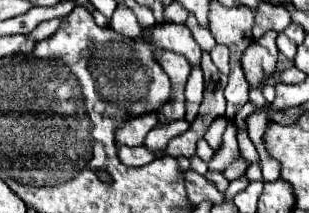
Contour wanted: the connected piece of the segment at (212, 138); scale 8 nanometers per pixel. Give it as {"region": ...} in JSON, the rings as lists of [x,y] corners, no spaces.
{"region":[[[219,117],[217,121],[211,123],[211,127],[209,127],[207,133],[205,133],[205,141],[207,141],[215,151],[221,147],[221,137],[223,137],[225,127],[227,127],[227,119],[225,119],[225,117]]]}

